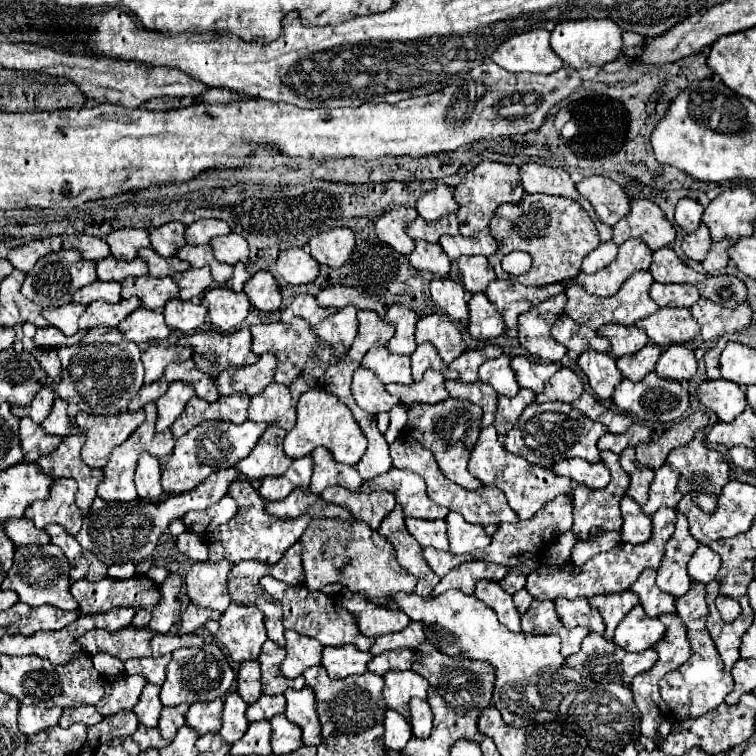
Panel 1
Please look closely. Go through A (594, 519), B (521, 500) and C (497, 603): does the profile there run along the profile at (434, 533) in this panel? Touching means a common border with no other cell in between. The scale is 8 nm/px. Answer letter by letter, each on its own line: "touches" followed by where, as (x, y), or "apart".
A: apart
B: apart
C: apart

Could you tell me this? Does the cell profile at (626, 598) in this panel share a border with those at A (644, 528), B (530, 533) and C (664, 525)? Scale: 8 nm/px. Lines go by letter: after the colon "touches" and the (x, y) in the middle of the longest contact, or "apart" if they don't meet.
A: apart
B: apart
C: touches (608, 594)

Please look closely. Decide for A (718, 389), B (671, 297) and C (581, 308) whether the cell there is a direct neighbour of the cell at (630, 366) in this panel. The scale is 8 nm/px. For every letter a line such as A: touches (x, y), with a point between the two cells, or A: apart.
A: apart
B: apart
C: apart

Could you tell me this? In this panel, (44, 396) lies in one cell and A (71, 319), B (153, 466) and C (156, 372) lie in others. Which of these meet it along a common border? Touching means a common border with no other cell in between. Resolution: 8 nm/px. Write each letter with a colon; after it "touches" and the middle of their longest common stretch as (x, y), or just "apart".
A: apart
B: apart
C: apart

